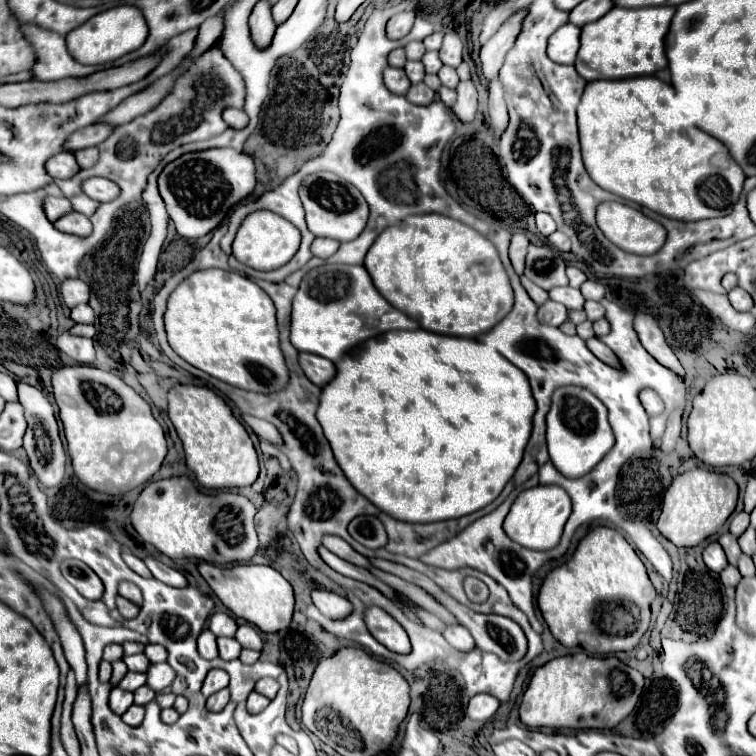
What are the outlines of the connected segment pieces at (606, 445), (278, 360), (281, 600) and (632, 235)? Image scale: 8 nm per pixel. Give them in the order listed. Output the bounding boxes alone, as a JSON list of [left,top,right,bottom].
[[547,387,615,479],[165,269,289,393],[199,563,295,633],[597,201,667,255]]

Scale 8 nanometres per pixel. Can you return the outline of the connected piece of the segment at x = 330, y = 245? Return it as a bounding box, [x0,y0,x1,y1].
[311,239,339,259]

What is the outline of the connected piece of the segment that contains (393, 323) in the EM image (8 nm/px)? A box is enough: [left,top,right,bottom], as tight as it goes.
[291,265,419,361]

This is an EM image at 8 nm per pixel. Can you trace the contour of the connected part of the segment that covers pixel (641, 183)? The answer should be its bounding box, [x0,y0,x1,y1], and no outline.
[577,77,745,221]

